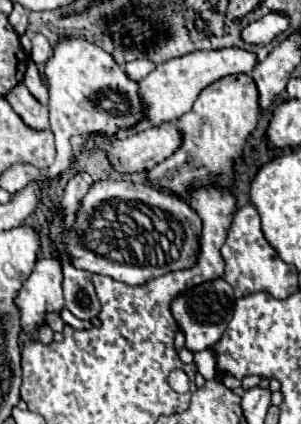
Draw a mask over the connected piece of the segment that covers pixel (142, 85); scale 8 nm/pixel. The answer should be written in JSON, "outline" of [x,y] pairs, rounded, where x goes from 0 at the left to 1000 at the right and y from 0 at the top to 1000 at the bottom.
{"outline":[[[784,108],[724,113],[724,118],[645,118],[645,123],[625,123],[611,132],[585,132],[571,142],[551,142],[551,146],[525,151],[485,184],[472,184],[458,193],[458,222],[465,222],[465,236],[472,236],[472,278],[465,278],[465,288],[452,288],[439,302],[392,302],[385,316],[372,316],[372,321],[346,316],[346,311],[292,316],[272,358],[326,354],[359,335],[412,330],[425,321],[445,321],[445,316],[485,307],[485,302],[532,297],[538,288],[558,288],[558,283],[591,283],[605,269],[618,269],[638,255],[651,226],[691,198],[704,198],[704,193],[718,193],[718,189],[731,189],[757,175],[797,175],[797,170],[831,175],[850,151],[857,151],[850,123],[784,113]]]}

